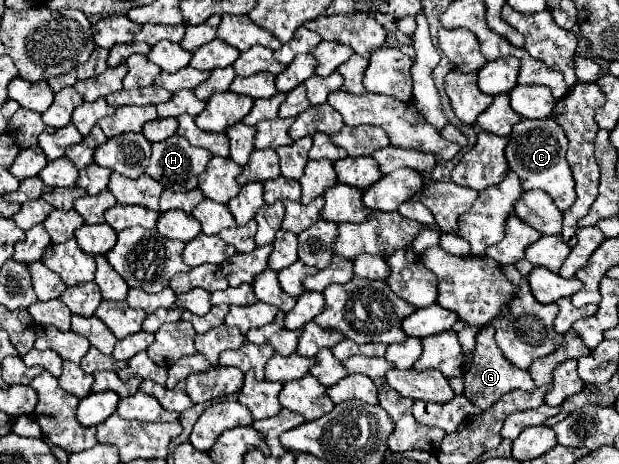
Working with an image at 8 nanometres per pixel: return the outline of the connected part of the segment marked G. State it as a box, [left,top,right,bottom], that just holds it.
[464,324,536,410]

